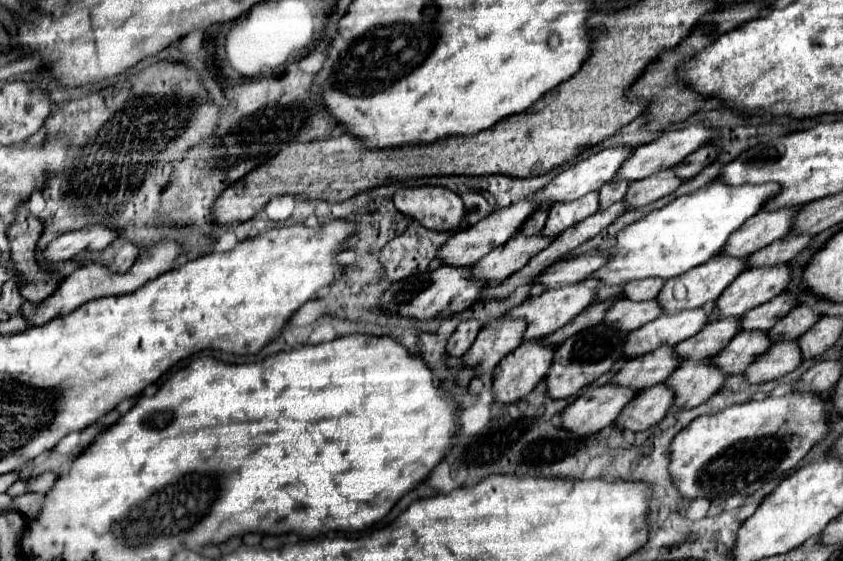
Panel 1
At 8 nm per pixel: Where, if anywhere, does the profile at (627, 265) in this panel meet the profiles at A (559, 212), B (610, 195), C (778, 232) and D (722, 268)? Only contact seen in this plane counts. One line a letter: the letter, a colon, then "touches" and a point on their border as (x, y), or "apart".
A: apart
B: apart
C: touches (737, 229)
D: touches (692, 268)

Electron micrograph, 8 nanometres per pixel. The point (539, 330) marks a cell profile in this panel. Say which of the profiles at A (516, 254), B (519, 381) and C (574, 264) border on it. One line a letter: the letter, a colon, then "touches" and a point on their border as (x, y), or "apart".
A: apart
B: touches (532, 339)
C: touches (566, 285)

